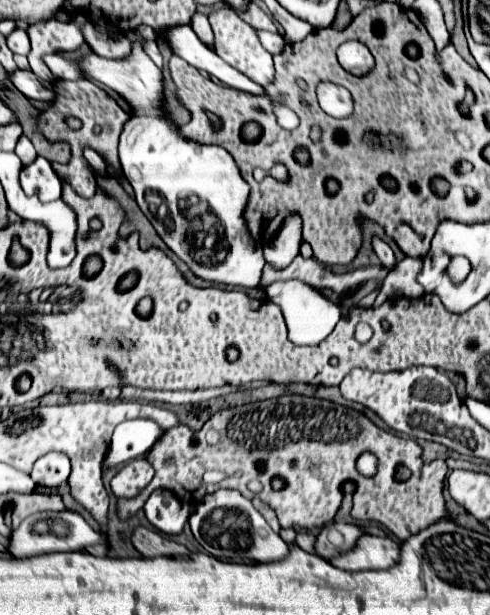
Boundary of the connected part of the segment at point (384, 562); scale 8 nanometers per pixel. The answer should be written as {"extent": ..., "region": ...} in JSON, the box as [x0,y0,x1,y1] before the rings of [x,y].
{"extent":[329,535,399,571],"region":[[[363,535],[355,549],[333,557],[329,563],[343,571],[365,571],[365,569],[389,569],[399,561],[399,543],[391,537]]]}

